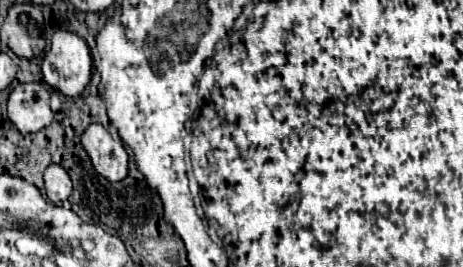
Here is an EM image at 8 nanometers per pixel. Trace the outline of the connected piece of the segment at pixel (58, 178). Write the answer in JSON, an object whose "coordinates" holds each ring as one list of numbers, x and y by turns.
{"coordinates":[[50,164,46,168,44,182,46,182,46,194,54,204,64,202,72,194,72,180,60,164]]}

